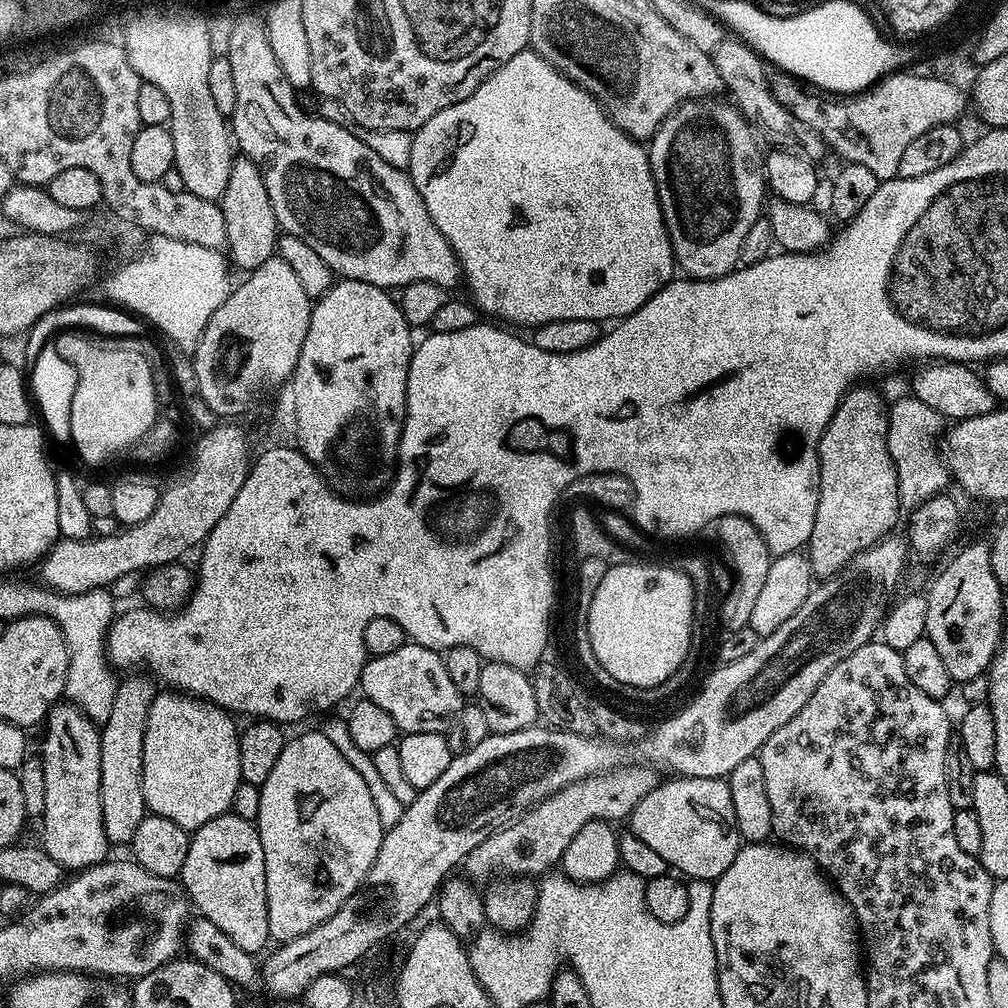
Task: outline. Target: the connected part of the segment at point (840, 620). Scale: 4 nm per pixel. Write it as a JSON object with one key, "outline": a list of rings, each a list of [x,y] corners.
{"outline":[[[889,534],[884,539],[879,540],[878,543],[871,544],[865,552],[859,552],[841,572],[837,572],[836,575],[827,577],[823,582],[817,583],[813,587],[812,593],[806,598],[806,602],[802,602],[802,606],[798,606],[798,610],[794,610],[793,616],[786,618],[786,622],[782,622],[782,626],[778,626],[778,630],[774,630],[774,634],[763,637],[758,642],[758,646],[754,646],[754,650],[750,650],[750,654],[746,654],[746,658],[738,658],[738,662],[716,666],[716,669],[709,674],[708,681],[701,686],[700,693],[681,712],[666,717],[656,729],[653,727],[643,739],[639,739],[631,745],[633,756],[631,759],[635,763],[651,766],[661,773],[668,772],[664,774],[719,780],[728,777],[730,770],[734,770],[734,766],[738,766],[738,762],[757,755],[761,746],[766,742],[766,738],[770,738],[770,734],[774,734],[774,730],[786,726],[786,722],[790,722],[790,718],[794,718],[794,714],[798,714],[798,710],[802,710],[802,706],[806,706],[806,702],[810,702],[810,694],[814,694],[814,690],[818,690],[818,682],[822,682],[822,678],[826,678],[826,674],[830,674],[830,670],[834,670],[834,666],[838,666],[838,662],[842,662],[842,658],[854,654],[854,650],[858,650],[863,644],[869,643],[877,635],[878,629],[881,627],[882,621],[890,608],[888,599],[891,598],[892,591],[899,586],[900,579],[904,576],[904,567],[908,564],[908,554],[910,556],[910,545],[907,539],[903,535],[896,535]]]}

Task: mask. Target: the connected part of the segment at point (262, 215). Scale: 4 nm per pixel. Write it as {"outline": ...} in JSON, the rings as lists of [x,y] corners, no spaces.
{"outline":[[[243,154],[233,159],[226,190],[220,195],[218,203],[222,218],[226,218],[226,250],[231,263],[243,270],[251,270],[271,258],[276,250],[278,225],[274,206],[270,206],[270,194],[266,194],[266,182],[253,160]]]}

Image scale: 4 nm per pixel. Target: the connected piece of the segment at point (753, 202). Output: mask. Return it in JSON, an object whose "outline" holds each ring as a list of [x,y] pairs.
{"outline":[[[714,95],[684,101],[672,110],[660,124],[660,129],[652,135],[647,149],[648,161],[652,167],[664,224],[672,243],[672,259],[675,267],[684,271],[681,273],[685,277],[717,280],[720,276],[728,275],[741,263],[742,238],[746,238],[750,226],[761,219],[765,207],[766,181],[762,152],[756,149],[752,132],[753,125],[749,124],[731,99]]]}

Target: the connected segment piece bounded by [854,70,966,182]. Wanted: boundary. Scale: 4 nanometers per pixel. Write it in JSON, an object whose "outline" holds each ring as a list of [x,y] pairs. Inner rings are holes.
{"outline":[[[900,70],[895,74],[889,74],[871,88],[863,91],[863,99],[854,104],[854,110],[858,114],[858,124],[886,124],[872,128],[868,132],[886,132],[886,146],[868,148],[872,154],[866,154],[866,166],[874,170],[874,174],[880,181],[894,180],[898,177],[898,161],[902,158],[906,146],[918,138],[918,134],[926,134],[939,124],[956,124],[959,116],[966,108],[966,92],[956,84],[948,80],[939,80],[936,76],[915,76],[910,70]]]}

